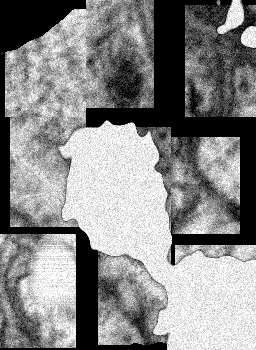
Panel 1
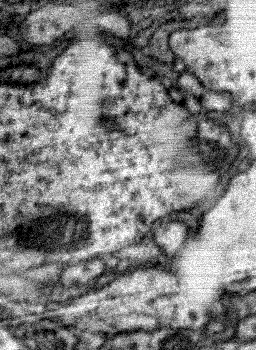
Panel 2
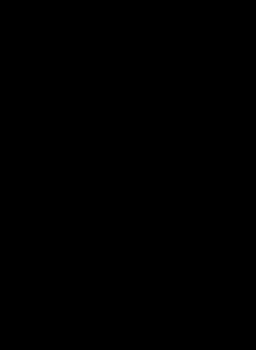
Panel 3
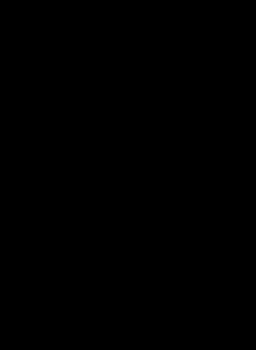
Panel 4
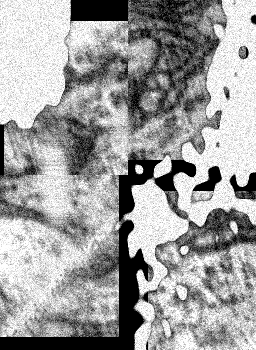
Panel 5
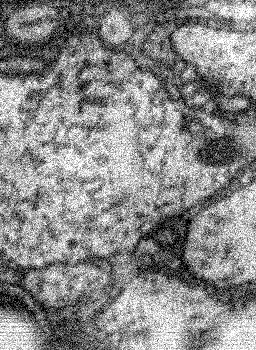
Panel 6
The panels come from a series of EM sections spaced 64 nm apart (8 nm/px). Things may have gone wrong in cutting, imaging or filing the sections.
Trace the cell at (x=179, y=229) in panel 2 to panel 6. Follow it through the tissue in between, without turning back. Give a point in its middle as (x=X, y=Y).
(x=167, y=236)

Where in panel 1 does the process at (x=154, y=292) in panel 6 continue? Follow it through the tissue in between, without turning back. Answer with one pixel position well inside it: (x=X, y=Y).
(x=228, y=161)

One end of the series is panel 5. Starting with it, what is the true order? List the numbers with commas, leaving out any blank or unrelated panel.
5, 6, 1, 2

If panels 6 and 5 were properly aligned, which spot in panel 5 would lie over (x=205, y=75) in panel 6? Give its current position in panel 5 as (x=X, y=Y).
(x=137, y=90)

